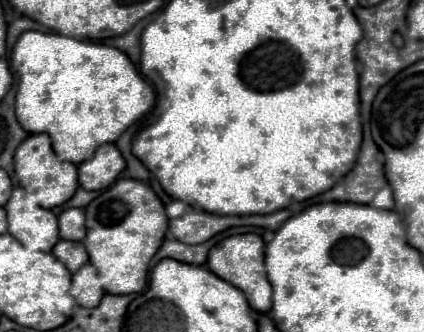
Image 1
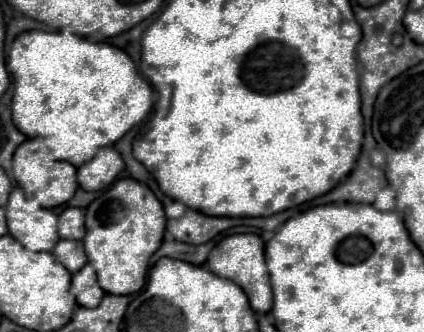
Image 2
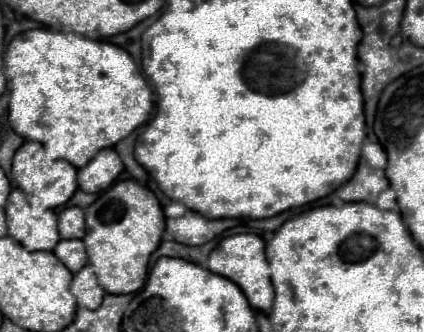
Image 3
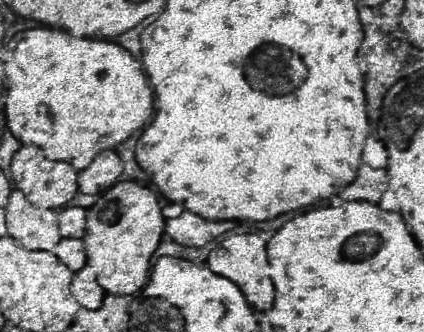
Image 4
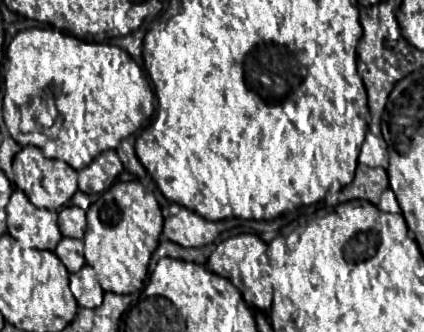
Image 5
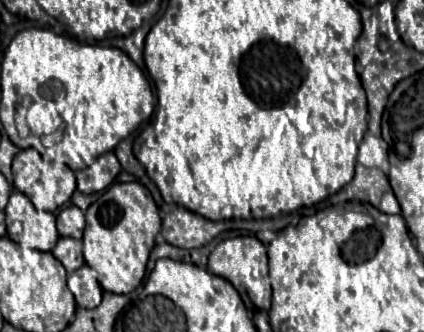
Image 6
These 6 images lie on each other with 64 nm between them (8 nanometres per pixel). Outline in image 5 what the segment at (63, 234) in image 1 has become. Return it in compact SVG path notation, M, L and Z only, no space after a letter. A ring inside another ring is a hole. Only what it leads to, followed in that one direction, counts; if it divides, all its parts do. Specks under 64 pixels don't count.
M64 206L60 210L60 230L64 236L82 238L86 228L86 212L78 206Z

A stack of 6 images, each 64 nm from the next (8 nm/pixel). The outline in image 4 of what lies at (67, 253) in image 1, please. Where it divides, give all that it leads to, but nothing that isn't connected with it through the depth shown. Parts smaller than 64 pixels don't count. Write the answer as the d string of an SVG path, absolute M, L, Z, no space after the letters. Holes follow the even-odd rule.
M64 238L56 252L54 252L72 272L78 272L86 264L86 254L84 254L84 242L76 238Z

